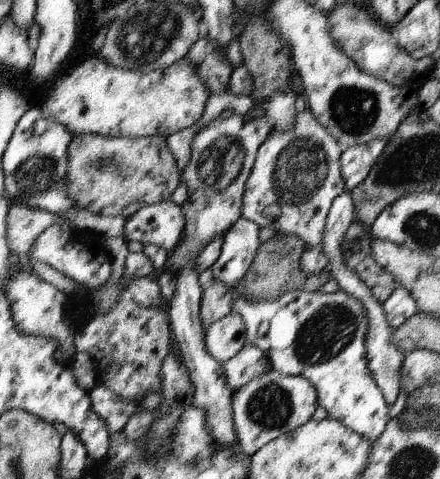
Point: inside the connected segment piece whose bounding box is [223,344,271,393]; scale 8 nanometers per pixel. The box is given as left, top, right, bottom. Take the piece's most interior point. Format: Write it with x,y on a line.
252,362

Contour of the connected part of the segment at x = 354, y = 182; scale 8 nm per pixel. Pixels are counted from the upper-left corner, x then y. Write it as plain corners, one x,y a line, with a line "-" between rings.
380,138
370,144
358,144
343,150
342,174
347,187
345,191
351,192
358,184
366,180
370,168
376,164
386,148
389,139

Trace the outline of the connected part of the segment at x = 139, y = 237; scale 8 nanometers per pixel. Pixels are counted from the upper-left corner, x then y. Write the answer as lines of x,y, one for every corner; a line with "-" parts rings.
171,199
143,207
126,221
124,238
171,253
182,242
184,210

